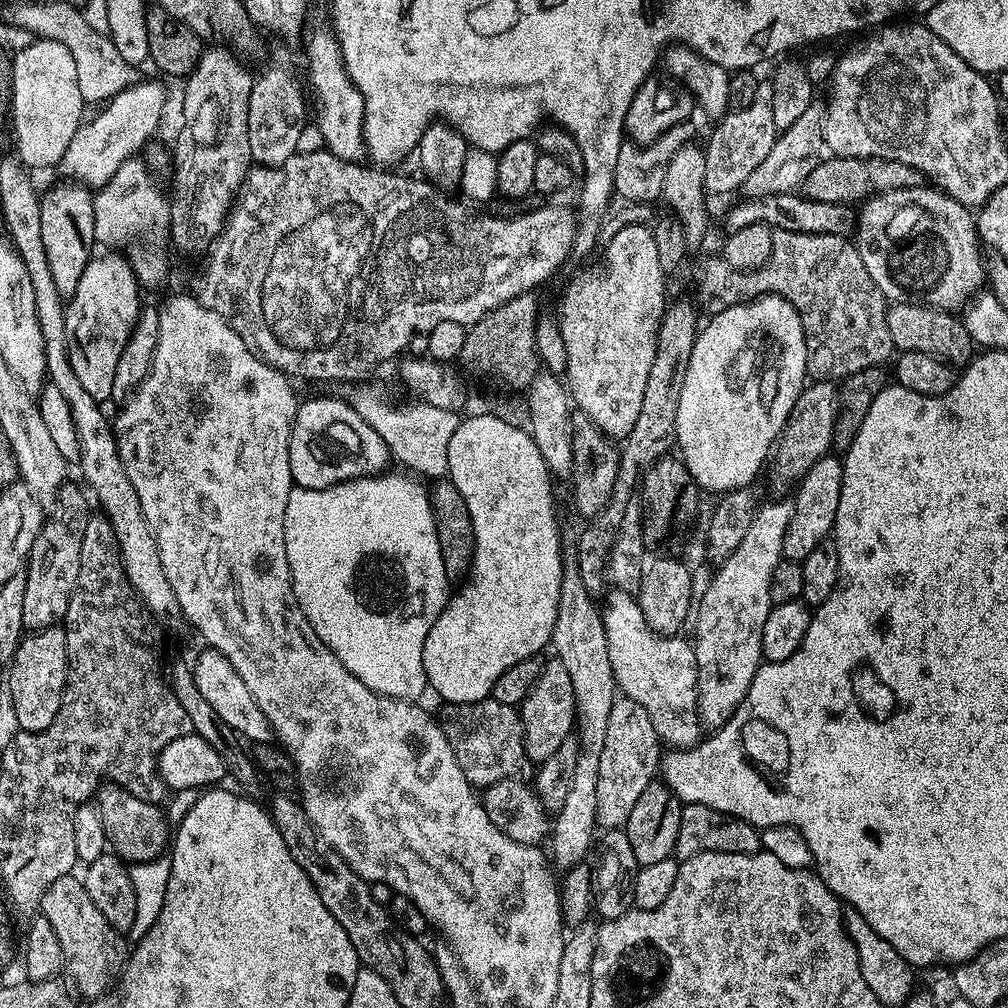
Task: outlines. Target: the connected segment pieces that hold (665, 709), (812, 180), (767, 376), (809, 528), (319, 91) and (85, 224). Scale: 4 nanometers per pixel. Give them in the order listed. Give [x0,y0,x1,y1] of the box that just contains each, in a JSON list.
[[602,588,702,750],[802,155,926,205],[676,296,808,494],[782,455,844,561],[303,23,365,162],[40,182,97,298]]

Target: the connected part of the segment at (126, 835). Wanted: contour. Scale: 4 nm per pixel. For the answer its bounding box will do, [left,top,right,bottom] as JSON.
[94,782,170,862]

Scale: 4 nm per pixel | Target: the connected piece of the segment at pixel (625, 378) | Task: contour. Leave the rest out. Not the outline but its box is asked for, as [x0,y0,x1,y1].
[560,224,666,438]

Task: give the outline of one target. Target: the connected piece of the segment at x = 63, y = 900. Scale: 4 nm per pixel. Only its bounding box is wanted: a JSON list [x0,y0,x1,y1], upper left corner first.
[39,874,130,998]

